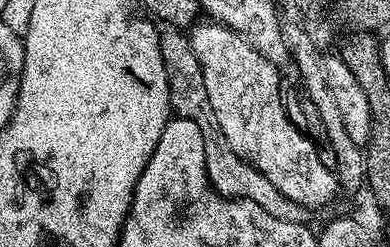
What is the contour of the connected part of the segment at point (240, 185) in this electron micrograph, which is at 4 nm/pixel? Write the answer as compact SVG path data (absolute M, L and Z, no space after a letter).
M166 29L159 34L158 40L160 41L160 57L164 57L164 69L170 86L170 106L173 114L180 119L196 121L196 125L200 125L200 133L204 133L206 176L210 178L210 186L225 199L252 201L256 205L260 205L260 209L264 209L264 213L272 213L272 217L280 217L280 221L309 224L310 215L312 215L311 208L299 207L298 203L288 201L288 197L284 197L284 193L280 193L276 189L276 185L272 185L272 181L268 181L268 177L264 177L264 173L260 173L248 161L244 161L239 155L232 153L232 149L220 129L220 121L216 121L216 113L212 113L212 104L208 102L208 89L204 89L204 73L200 69L200 63L196 61L196 53L192 53L189 38L181 30Z

